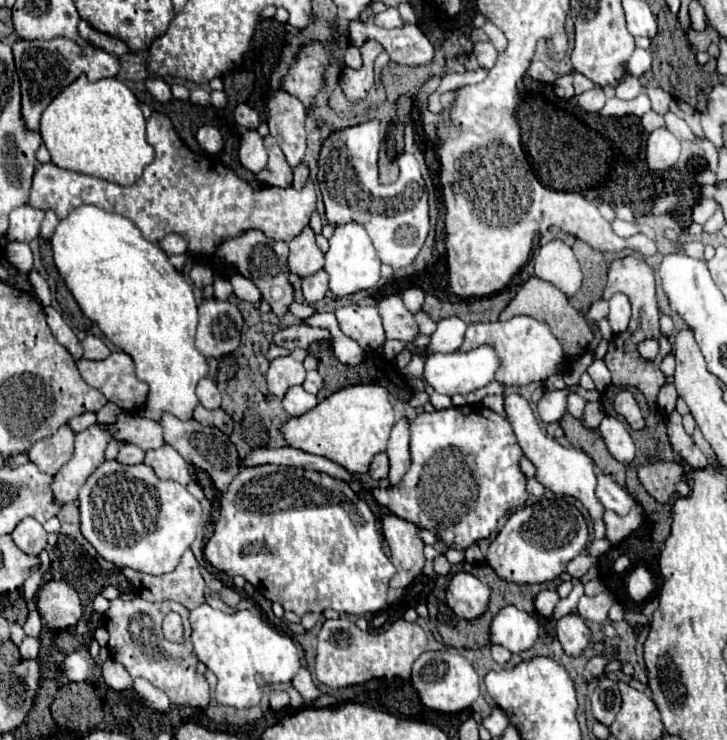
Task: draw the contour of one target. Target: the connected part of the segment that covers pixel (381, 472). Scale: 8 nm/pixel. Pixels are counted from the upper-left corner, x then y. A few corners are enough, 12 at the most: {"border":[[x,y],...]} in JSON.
{"border":[[377,453],[371,461],[369,475],[385,479],[389,475],[387,453]]}

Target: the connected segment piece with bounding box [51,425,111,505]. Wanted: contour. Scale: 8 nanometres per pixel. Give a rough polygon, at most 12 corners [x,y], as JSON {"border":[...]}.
{"border":[[91,425],[75,435],[73,457],[53,475],[57,505],[103,463],[109,433]]}

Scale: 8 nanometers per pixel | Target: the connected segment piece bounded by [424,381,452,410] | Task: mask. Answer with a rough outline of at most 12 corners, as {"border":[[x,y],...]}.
{"border":[[426,381],[425,391],[436,410],[452,407],[449,396],[437,393]]}

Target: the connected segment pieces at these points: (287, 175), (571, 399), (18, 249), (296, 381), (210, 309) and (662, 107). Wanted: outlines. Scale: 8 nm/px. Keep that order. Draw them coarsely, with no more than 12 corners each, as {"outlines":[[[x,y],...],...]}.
{"outlines":[[[265,137],[269,161],[255,175],[261,185],[291,187],[293,169],[277,141]],[[581,395],[567,397],[567,413],[581,417]],[[27,243],[7,245],[7,257],[23,273],[33,267]],[[277,357],[267,371],[267,385],[279,399],[289,387],[303,385],[301,361]],[[233,301],[199,305],[197,349],[223,357],[241,345]],[[645,87],[655,113],[669,111],[671,97],[659,87]]]}

